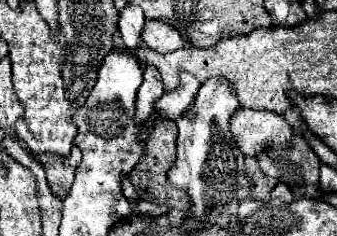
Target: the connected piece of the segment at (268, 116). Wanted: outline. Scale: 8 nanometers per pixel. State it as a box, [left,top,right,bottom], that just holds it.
[230,107,292,155]

